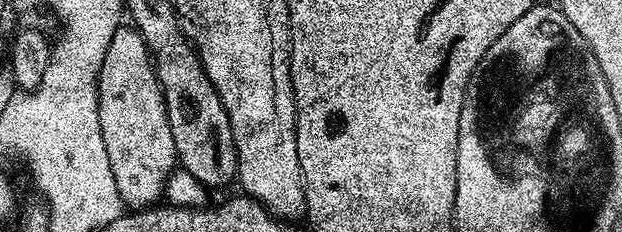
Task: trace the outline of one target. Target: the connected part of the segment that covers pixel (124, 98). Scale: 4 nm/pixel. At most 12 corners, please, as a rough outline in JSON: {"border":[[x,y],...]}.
{"border":[[119,28],[99,114],[124,206],[160,204],[177,167],[151,51]]}

